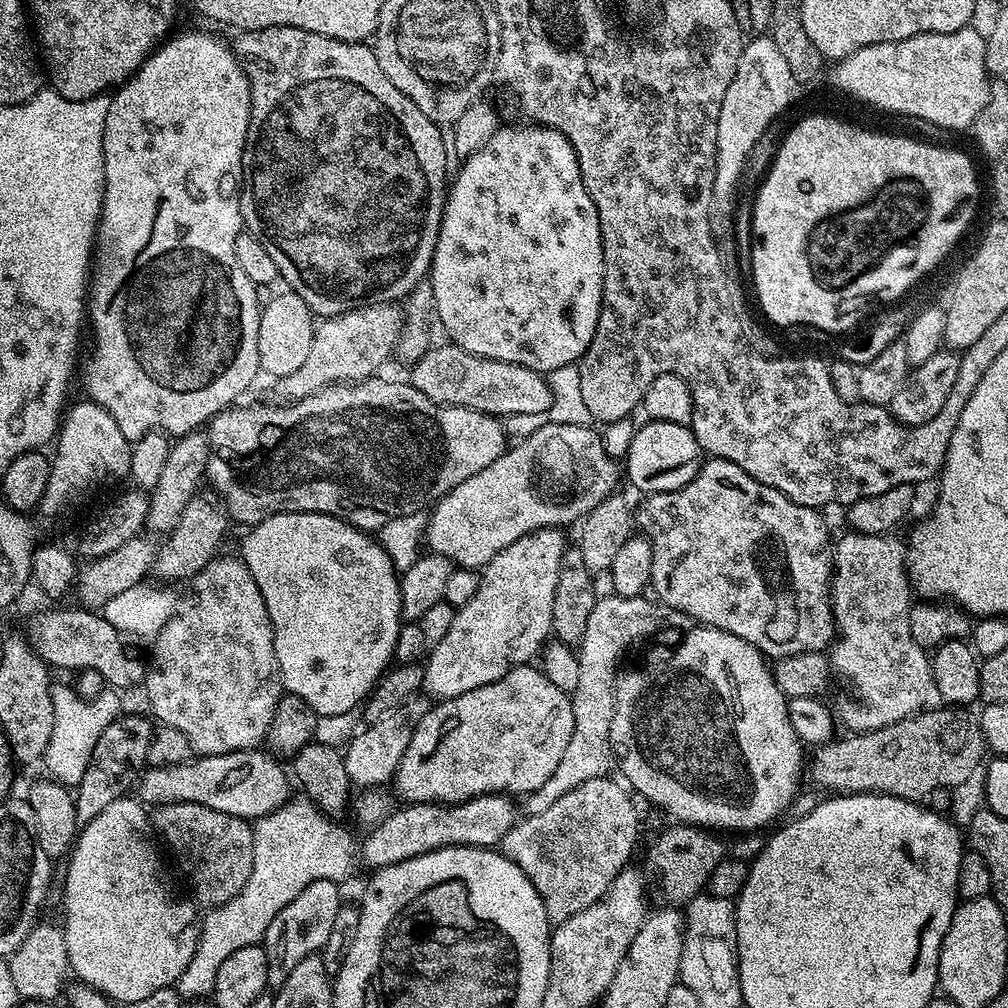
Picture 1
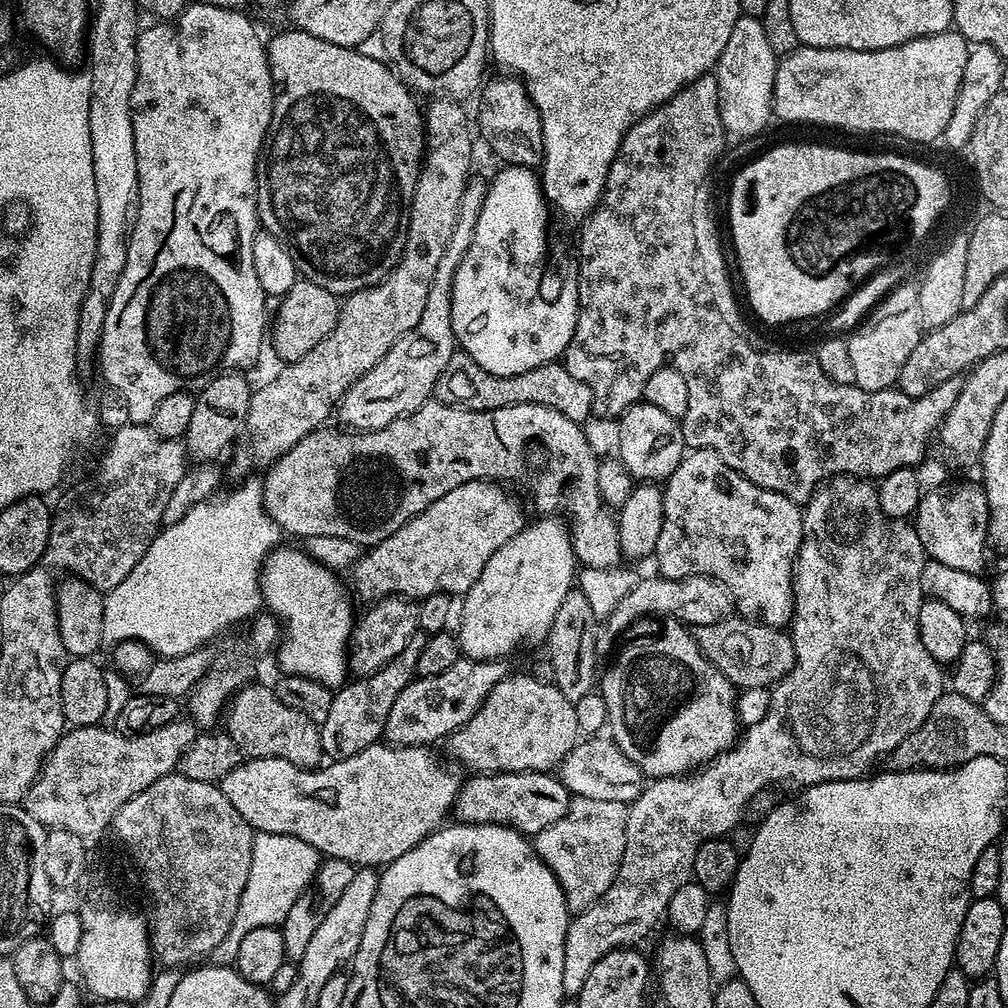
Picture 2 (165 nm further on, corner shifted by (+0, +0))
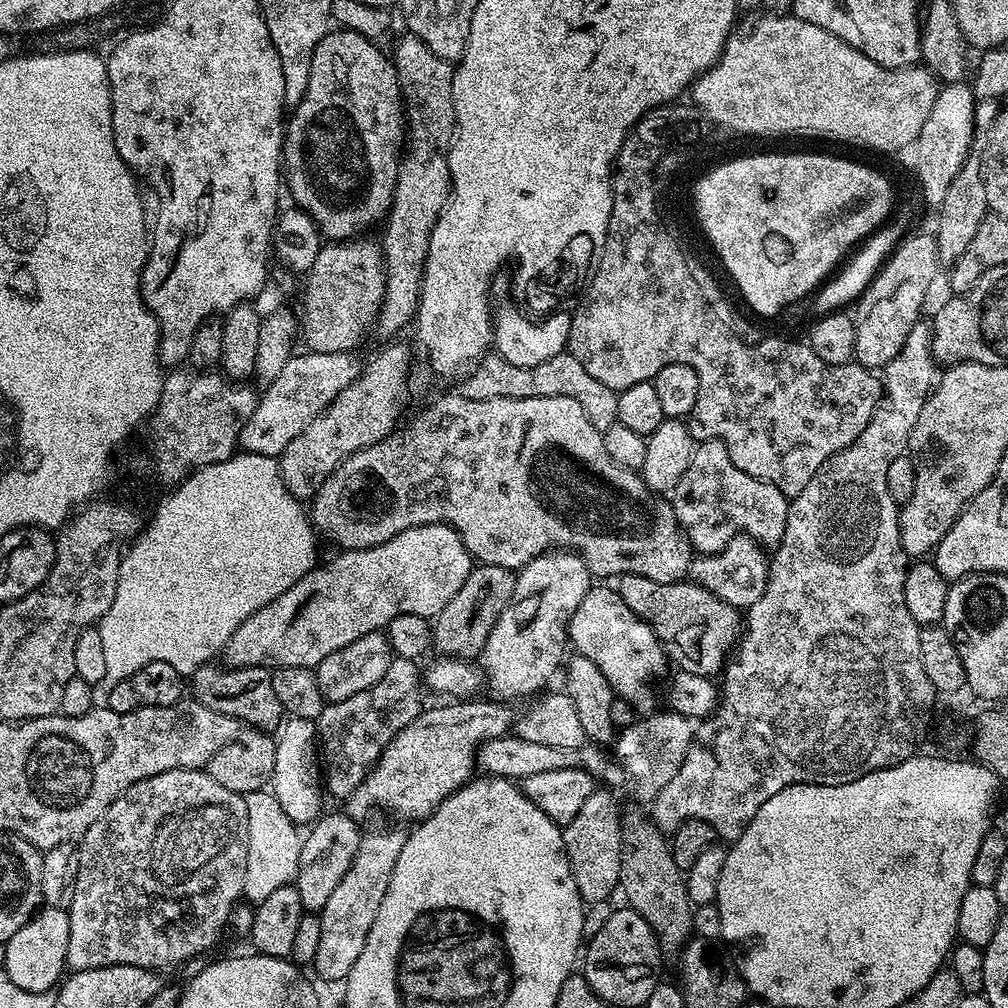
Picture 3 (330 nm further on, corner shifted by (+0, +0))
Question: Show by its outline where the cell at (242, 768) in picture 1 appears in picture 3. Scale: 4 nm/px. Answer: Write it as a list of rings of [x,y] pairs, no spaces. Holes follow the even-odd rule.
[[[464,698],[459,702],[440,702],[437,708],[425,707],[420,716],[414,718],[392,741],[377,762],[369,770],[368,776],[352,796],[346,800],[346,811],[353,818],[361,818],[371,808],[385,808],[400,820],[419,822],[425,820],[446,798],[450,798],[462,785],[473,779],[477,771],[476,754],[482,745],[495,736],[503,736],[513,727],[513,705],[496,698],[478,700]]]

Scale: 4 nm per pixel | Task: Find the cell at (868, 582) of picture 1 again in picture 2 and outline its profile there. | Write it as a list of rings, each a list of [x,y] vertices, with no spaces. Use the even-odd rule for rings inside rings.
[[[834,476],[830,480],[825,480],[810,499],[807,504],[803,505],[802,511],[804,513],[804,537],[800,543],[800,549],[796,555],[796,567],[792,569],[792,619],[790,621],[790,635],[792,637],[792,645],[796,651],[796,661],[794,666],[790,670],[790,674],[783,676],[777,684],[771,689],[770,707],[766,711],[766,716],[762,718],[756,725],[750,725],[743,729],[742,735],[737,739],[735,745],[728,749],[726,752],[720,753],[720,755],[708,761],[707,764],[703,765],[699,770],[693,770],[683,776],[662,776],[653,779],[651,782],[645,783],[642,794],[636,800],[632,801],[629,810],[628,817],[626,818],[626,850],[622,850],[622,862],[618,866],[618,874],[614,878],[614,882],[610,886],[610,890],[606,890],[606,894],[602,894],[602,898],[598,898],[598,902],[594,902],[594,906],[590,906],[585,912],[573,915],[571,917],[568,933],[566,934],[566,954],[562,958],[562,990],[564,991],[565,997],[575,998],[576,995],[582,990],[582,982],[586,982],[586,974],[590,974],[590,970],[594,970],[594,962],[598,962],[598,958],[602,958],[606,954],[610,954],[616,948],[627,948],[635,945],[635,940],[640,940],[652,927],[655,926],[659,920],[667,913],[668,903],[670,898],[674,898],[674,890],[678,890],[678,886],[689,883],[692,880],[692,863],[694,862],[694,854],[698,854],[698,846],[704,840],[709,838],[720,838],[739,822],[744,816],[744,811],[748,808],[748,803],[755,801],[757,797],[761,795],[771,784],[780,784],[783,780],[793,780],[794,783],[811,786],[814,784],[825,784],[831,780],[859,780],[869,775],[872,763],[879,758],[880,755],[883,757],[885,754],[890,754],[897,746],[898,742],[902,742],[902,738],[906,738],[914,730],[918,730],[918,726],[922,726],[922,722],[926,722],[926,718],[932,712],[934,702],[938,702],[938,698],[945,691],[946,688],[946,676],[942,673],[941,665],[937,664],[934,658],[930,658],[930,654],[926,654],[926,646],[922,646],[922,638],[918,634],[918,610],[921,604],[924,603],[926,597],[922,590],[922,566],[926,562],[926,555],[923,550],[922,542],[919,541],[918,534],[916,533],[915,527],[908,520],[895,520],[884,514],[882,506],[878,502],[878,494],[876,493],[877,485],[873,483],[871,479],[861,478],[858,476]]]

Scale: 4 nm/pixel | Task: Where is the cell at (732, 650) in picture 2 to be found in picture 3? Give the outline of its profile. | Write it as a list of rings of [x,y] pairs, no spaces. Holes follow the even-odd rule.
[[[621,576],[618,580],[620,597],[654,630],[654,634],[664,645],[667,659],[676,663],[681,672],[698,674],[699,676],[715,677],[725,667],[726,661],[733,655],[738,641],[742,636],[742,616],[737,608],[720,600],[713,592],[706,590],[695,582],[650,582],[645,576]]]

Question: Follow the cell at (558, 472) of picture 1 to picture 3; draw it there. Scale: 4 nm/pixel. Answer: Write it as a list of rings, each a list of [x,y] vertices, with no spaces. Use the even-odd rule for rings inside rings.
[[[423,524],[422,526],[414,526],[413,528],[407,528],[402,530],[402,534],[398,534],[394,538],[390,538],[386,542],[381,544],[376,544],[372,548],[354,548],[351,550],[344,550],[339,553],[341,556],[336,556],[333,558],[329,564],[321,563],[312,569],[311,572],[306,573],[302,578],[298,578],[298,582],[294,582],[294,586],[290,586],[290,590],[286,590],[286,594],[278,594],[278,598],[274,602],[270,602],[266,606],[262,606],[262,610],[258,610],[254,614],[250,614],[250,618],[246,618],[246,622],[242,622],[242,626],[238,626],[238,630],[234,630],[234,634],[230,638],[230,642],[225,646],[222,653],[223,659],[228,659],[227,662],[231,667],[234,668],[266,668],[269,670],[275,670],[278,668],[285,668],[286,666],[302,666],[303,668],[310,668],[315,670],[316,667],[322,662],[322,658],[327,658],[328,655],[334,654],[334,650],[342,650],[342,646],[350,646],[350,642],[354,642],[357,638],[362,638],[362,634],[370,634],[371,632],[379,632],[381,630],[387,629],[388,624],[394,619],[398,618],[398,614],[418,614],[419,616],[426,616],[429,618],[434,618],[442,610],[442,606],[446,606],[446,602],[450,602],[450,598],[454,598],[454,594],[458,594],[458,590],[462,590],[462,582],[466,582],[466,578],[472,572],[474,567],[474,561],[472,558],[472,553],[469,552],[467,546],[462,542],[462,538],[456,533],[455,528],[451,528],[448,524]]]

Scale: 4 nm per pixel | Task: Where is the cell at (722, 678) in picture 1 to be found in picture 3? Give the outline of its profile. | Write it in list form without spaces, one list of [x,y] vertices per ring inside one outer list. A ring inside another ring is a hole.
[[[594,586],[588,591],[570,618],[568,638],[579,655],[590,658],[606,674],[606,682],[610,682],[617,697],[628,700],[636,710],[651,702],[652,683],[663,674],[666,665],[664,645],[650,625],[626,606],[615,587]]]

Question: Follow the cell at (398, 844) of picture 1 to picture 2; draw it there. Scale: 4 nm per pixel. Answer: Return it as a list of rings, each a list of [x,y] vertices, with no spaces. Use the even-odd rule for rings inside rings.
[[[490,772],[472,774],[460,785],[454,816],[462,824],[505,824],[534,838],[568,813],[570,793],[559,775],[547,772]]]

